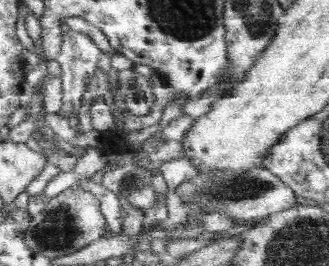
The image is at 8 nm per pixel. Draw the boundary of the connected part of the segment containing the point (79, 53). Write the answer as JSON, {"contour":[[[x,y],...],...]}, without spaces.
{"contour":[[[69,29],[62,32],[61,53],[56,57],[62,69],[62,100],[56,114],[72,118],[81,110],[84,92],[98,70],[102,50],[85,34]]]}

